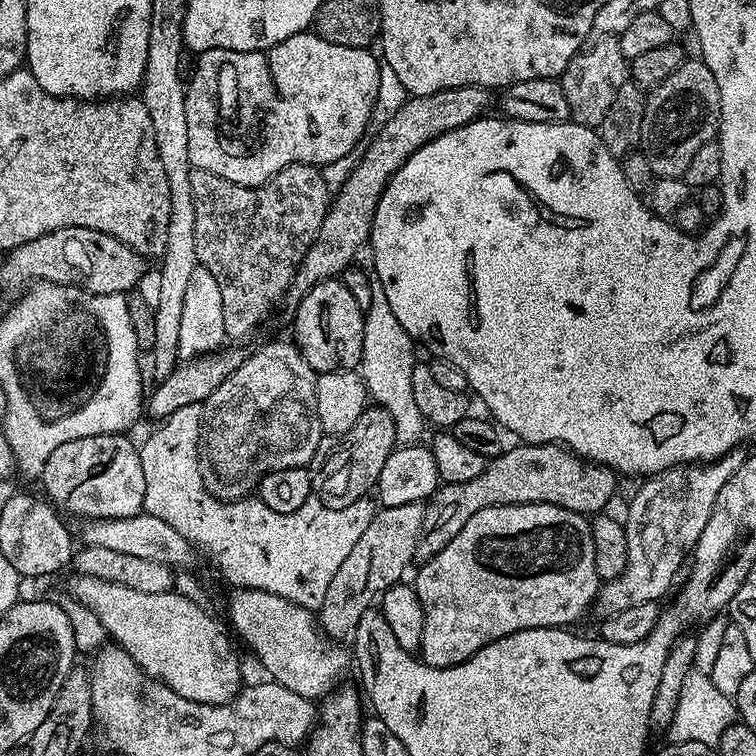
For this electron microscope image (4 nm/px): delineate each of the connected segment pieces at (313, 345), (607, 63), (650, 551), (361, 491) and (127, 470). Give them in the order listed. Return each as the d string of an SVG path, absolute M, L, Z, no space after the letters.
M339 279L324 280L314 286L294 309L296 336L294 343L316 373L347 372L360 367L364 312L354 302L354 294Z
M600 38L589 48L575 53L566 70L560 77L562 91L566 93L569 117L575 123L585 124L588 128L596 128L606 118L606 110L610 110L610 102L614 102L614 94L618 86L629 79L630 64L625 60L620 41L616 38Z
M737 450L728 452L719 460L702 464L677 464L675 468L668 468L658 475L647 477L630 500L623 519L624 534L626 536L626 562L624 570L613 580L601 583L600 591L596 594L594 608L600 611L601 617L618 614L618 610L626 610L629 606L638 606L638 602L651 600L663 601L663 596L671 588L682 562L687 559L692 549L696 547L698 538L702 538L702 530L706 530L706 522L710 522L710 514L714 510L714 502L718 502L718 490L730 482L734 470L742 466L745 453Z
M379 406L365 407L358 422L341 436L321 435L320 445L310 465L315 495L328 508L350 506L350 502L365 499L375 489L378 474L382 474L382 465L395 447L394 418L390 418L390 414Z
M100 432L90 438L62 442L62 446L46 458L42 473L47 499L69 517L80 516L84 520L141 515L146 498L146 477L142 475L139 447L135 443L132 445L128 438L124 434Z

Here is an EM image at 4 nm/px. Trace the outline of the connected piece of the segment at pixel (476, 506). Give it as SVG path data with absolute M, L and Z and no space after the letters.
M517 443L501 456L491 457L482 474L470 478L470 482L441 483L424 508L416 556L425 561L438 554L478 510L490 506L553 504L591 518L607 509L604 507L616 492L616 480L617 473L612 469L584 460L562 444Z

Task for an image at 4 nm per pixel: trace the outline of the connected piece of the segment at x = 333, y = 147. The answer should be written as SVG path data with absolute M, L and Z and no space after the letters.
M315 31L299 32L286 42L274 46L265 56L263 52L235 52L234 50L222 50L215 48L209 52L199 53L196 69L192 72L192 80L187 81L184 101L186 102L186 134L190 137L190 162L193 168L210 170L210 174L218 174L235 184L242 186L258 186L264 184L271 176L277 176L282 169L291 164L314 164L323 166L334 162L343 156L353 155L356 143L365 139L364 131L370 128L372 111L374 110L374 98L378 98L378 70L381 61L372 57L373 53L367 48L351 48L350 46L338 46L329 40L317 36Z

